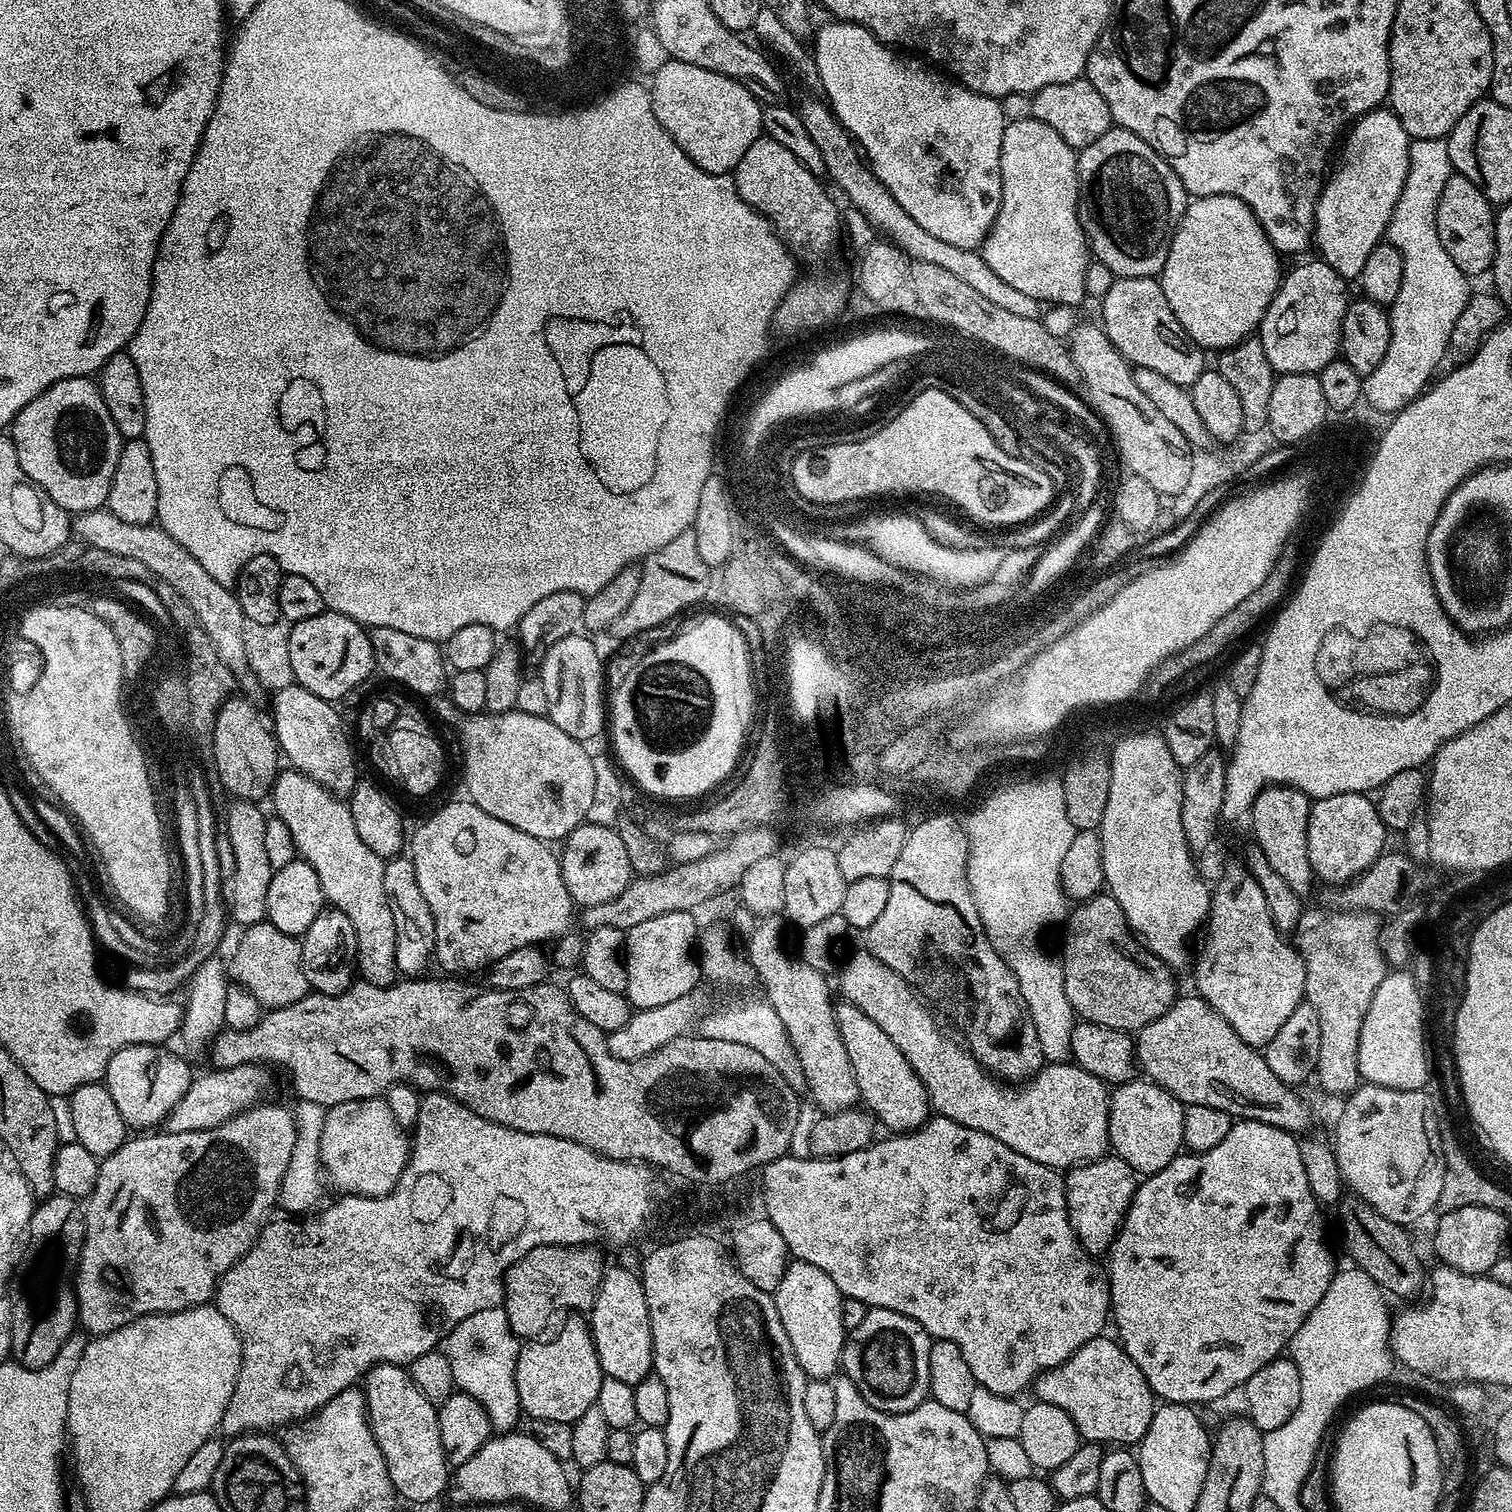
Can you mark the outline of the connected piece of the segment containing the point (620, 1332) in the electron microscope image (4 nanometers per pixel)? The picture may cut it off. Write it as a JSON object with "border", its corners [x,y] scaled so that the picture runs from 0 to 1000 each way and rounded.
{"border":[[[403,838],[392,862],[391,870],[392,887],[400,910],[420,917],[432,909],[430,869],[427,866],[426,848],[421,842],[420,844],[415,839]]]}

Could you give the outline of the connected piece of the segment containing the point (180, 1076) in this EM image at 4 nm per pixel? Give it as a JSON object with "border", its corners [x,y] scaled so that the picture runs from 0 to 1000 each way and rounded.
{"border":[[[92,690],[83,692],[78,694],[75,700],[73,700],[68,716],[85,747],[97,747],[98,745],[104,744],[111,738],[112,734],[118,730],[118,726],[120,726],[127,718],[128,709],[124,707],[120,699],[111,694],[105,690]]]}

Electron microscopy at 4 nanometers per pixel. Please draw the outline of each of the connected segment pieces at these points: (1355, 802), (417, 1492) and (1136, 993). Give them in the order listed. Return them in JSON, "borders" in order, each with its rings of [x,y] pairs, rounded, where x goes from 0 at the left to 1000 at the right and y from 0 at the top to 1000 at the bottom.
{"borders":[[[[901,524],[893,525],[882,525],[876,529],[870,529],[868,532],[868,537],[865,540],[865,564],[866,573],[871,583],[876,582],[878,585],[888,586],[892,582],[899,579],[916,563],[915,553],[917,548],[914,541],[911,538],[909,531]]],[[[248,902],[239,911],[241,929],[243,931],[243,942],[246,944],[250,959],[255,967],[258,980],[265,993],[283,995],[294,989],[298,981],[298,969],[290,948],[290,931],[274,917],[269,904]]],[[[726,591],[716,597],[711,599],[712,601],[707,603],[705,606],[705,612],[706,614],[704,616],[704,632],[702,632],[702,637],[704,638],[704,651],[705,652],[705,660],[708,660],[708,665],[710,670],[715,675],[721,677],[728,677],[732,680],[736,680],[740,683],[745,683],[747,684],[751,684],[755,680],[761,678],[764,674],[768,673],[774,668],[774,665],[779,661],[779,656],[778,656],[778,648],[776,641],[773,640],[772,638],[769,638],[765,632],[759,629],[756,624],[754,624],[751,616],[746,613],[745,607],[742,604],[742,599],[739,599],[739,597],[735,591]]]]}

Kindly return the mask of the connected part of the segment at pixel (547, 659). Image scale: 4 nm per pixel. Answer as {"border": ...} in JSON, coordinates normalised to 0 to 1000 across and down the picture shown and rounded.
{"border":[[[379,419],[366,425],[359,432],[356,449],[361,456],[362,475],[372,485],[378,488],[390,491],[401,481],[401,439],[397,431],[386,419]]]}

